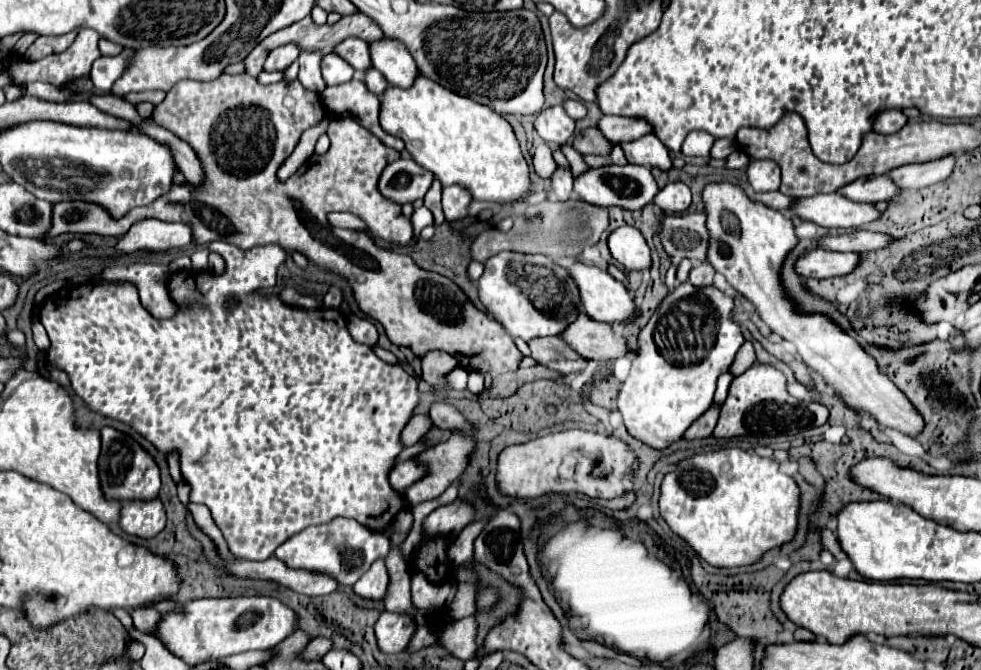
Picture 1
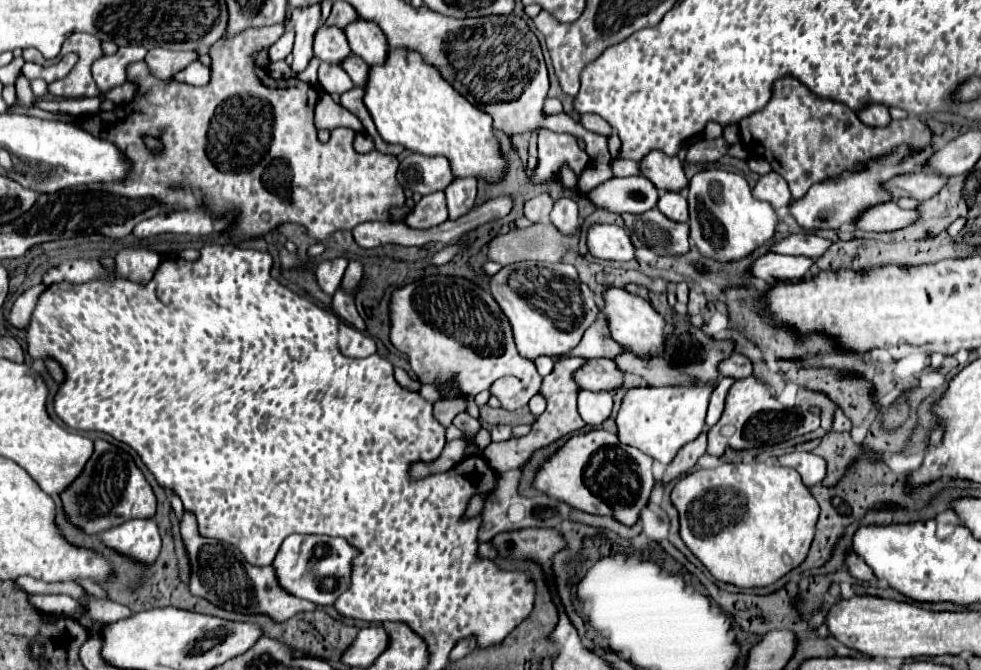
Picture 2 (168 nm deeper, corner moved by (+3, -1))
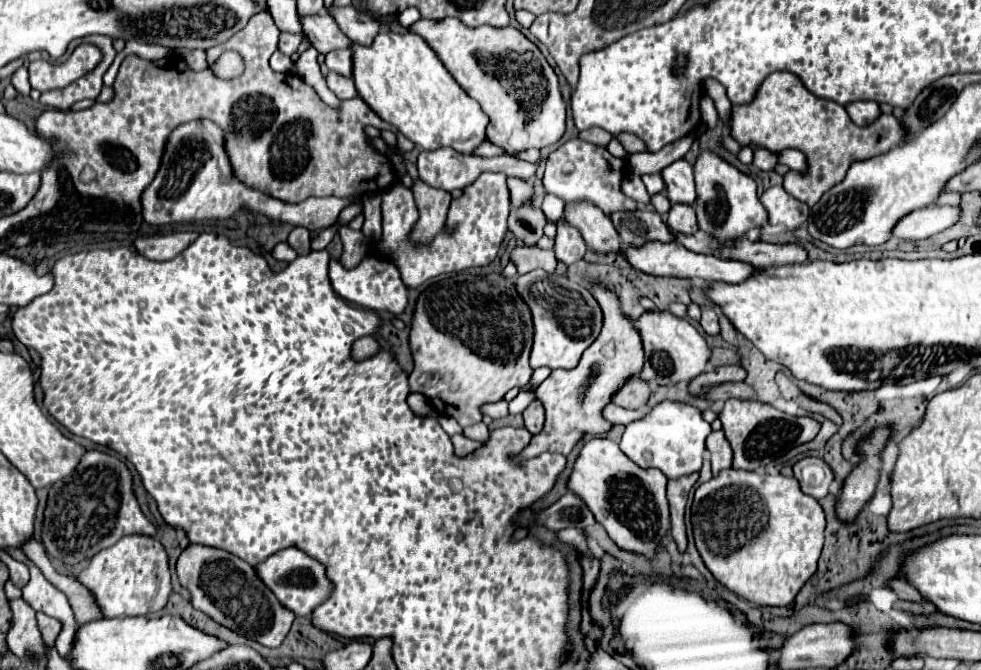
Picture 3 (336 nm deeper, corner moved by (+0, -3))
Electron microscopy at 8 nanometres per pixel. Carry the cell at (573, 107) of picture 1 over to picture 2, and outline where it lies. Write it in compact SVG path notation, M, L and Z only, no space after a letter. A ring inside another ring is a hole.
M582 115L580 121L582 121L582 125L584 125L588 131L592 131L592 133L598 133L598 135L604 135L604 137L610 137L610 135L612 135L612 125L606 123L606 121L604 121L602 117L598 117L598 115Z

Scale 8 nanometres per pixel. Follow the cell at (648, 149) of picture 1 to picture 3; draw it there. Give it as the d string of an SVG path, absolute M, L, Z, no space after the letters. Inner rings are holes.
M679 159L665 167L661 171L661 177L665 181L665 191L671 203L693 203L697 193L695 193L695 181L693 181L693 167L685 161Z

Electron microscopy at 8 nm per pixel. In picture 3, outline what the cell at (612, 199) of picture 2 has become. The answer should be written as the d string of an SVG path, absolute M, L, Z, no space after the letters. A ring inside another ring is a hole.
M655 193L655 195L651 195L651 207L653 207L659 215L667 215L671 203L669 203L669 199L665 197L665 193Z

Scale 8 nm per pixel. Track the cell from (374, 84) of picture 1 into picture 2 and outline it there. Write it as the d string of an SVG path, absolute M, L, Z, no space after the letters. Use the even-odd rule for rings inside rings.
M350 53L344 61L340 61L340 67L350 75L350 79L354 81L356 87L362 87L366 85L366 77L368 77L368 63L362 61L362 57Z

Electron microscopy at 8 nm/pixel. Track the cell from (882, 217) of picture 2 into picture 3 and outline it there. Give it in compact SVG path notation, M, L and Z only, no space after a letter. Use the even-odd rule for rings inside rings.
M925 207L911 211L905 219L897 221L893 227L893 237L899 239L927 239L947 227L951 227L959 217L959 207Z

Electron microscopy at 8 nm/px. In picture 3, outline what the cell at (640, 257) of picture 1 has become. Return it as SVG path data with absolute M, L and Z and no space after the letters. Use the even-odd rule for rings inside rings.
M573 203L565 207L565 219L581 231L591 251L603 255L621 251L621 237L617 235L611 219L591 203Z

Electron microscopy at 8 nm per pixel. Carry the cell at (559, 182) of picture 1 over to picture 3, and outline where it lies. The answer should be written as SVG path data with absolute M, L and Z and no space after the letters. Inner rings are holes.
M559 223L557 237L555 237L555 257L565 265L571 265L583 259L585 251L587 247L585 247L585 241L581 239L581 233L569 223Z

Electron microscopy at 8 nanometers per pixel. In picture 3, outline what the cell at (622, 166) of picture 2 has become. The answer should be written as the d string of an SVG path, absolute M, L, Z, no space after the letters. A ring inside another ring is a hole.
M653 173L653 175L641 175L641 179L643 179L643 183L645 183L645 187L647 187L647 191L649 191L651 195L663 191L663 179L661 179L659 173Z

